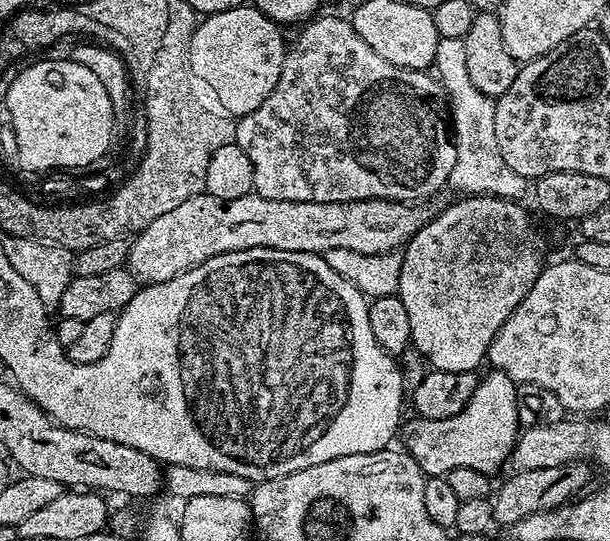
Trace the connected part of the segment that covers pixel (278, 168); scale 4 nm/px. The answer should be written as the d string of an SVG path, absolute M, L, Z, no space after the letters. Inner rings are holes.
M316 16L303 27L300 39L291 43L285 53L282 72L278 76L278 84L270 96L254 112L243 115L236 124L235 143L250 156L250 164L254 164L254 190L261 198L282 200L283 202L357 202L367 198L390 198L398 202L420 200L423 194L432 194L444 181L453 177L456 168L456 143L450 129L450 110L446 105L445 91L441 83L431 73L423 70L411 70L390 64L390 60L382 60L358 32L354 32L351 21L344 18L320 18Z

